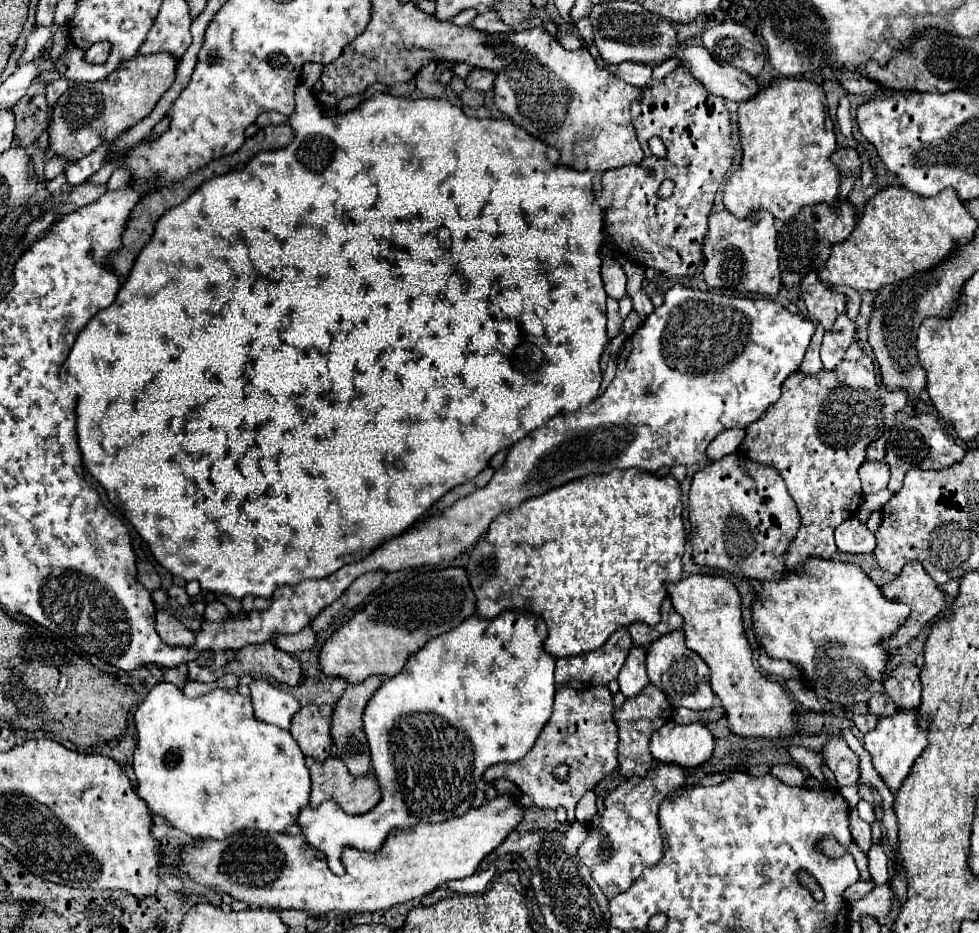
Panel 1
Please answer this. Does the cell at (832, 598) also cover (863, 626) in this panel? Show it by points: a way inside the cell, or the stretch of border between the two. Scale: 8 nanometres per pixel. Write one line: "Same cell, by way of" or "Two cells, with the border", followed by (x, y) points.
Same cell, by way of (854, 603)

